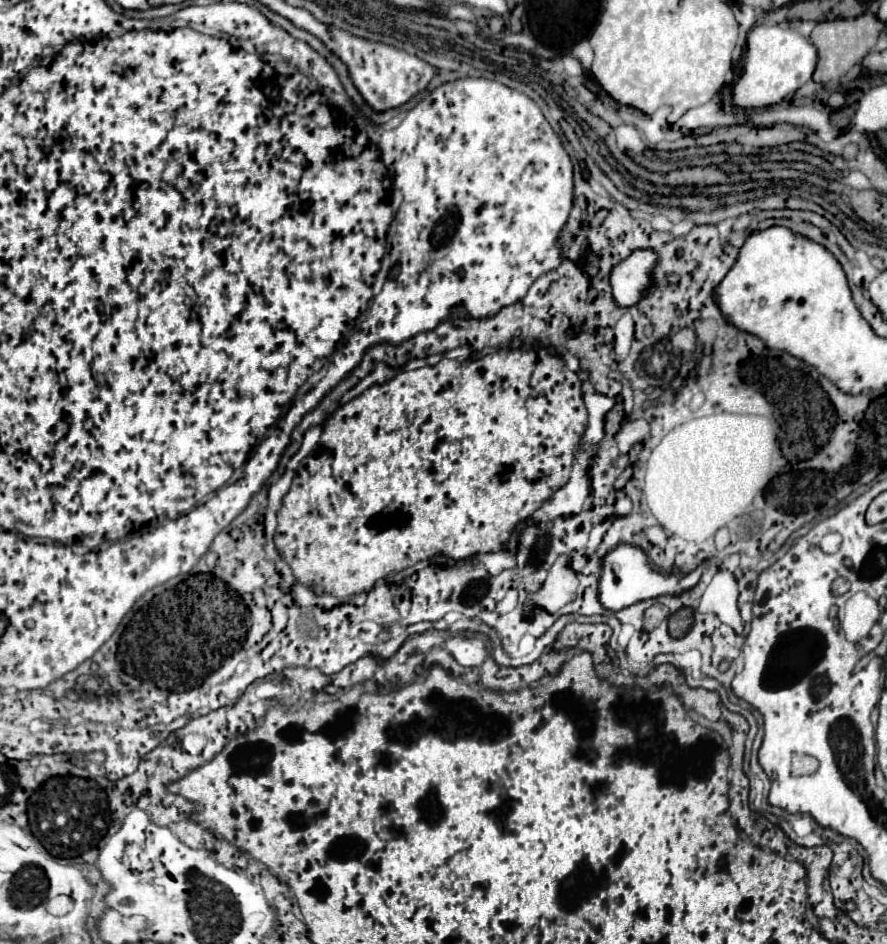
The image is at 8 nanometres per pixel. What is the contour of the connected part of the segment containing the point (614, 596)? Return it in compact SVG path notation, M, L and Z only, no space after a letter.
M617 544L601 558L601 576L599 576L599 602L603 608L617 612L623 610L635 602L651 600L657 596L681 596L685 590L691 590L697 586L703 570L711 564L711 560L703 560L695 570L681 574L681 572L663 572L655 568L649 560L649 556L635 544Z

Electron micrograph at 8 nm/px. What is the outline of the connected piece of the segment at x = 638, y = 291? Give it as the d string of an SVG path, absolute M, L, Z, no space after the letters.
M651 248L635 250L611 270L613 298L621 308L631 308L647 296L653 286L653 268L659 264L659 254Z

